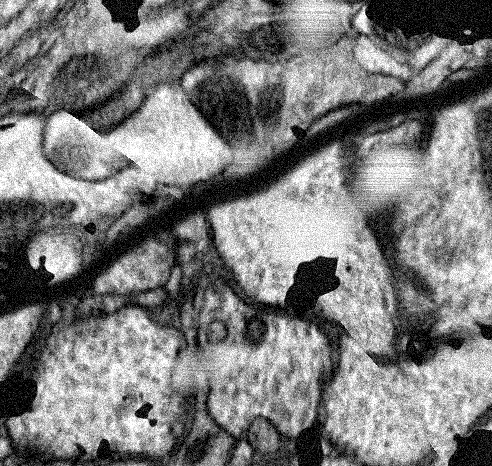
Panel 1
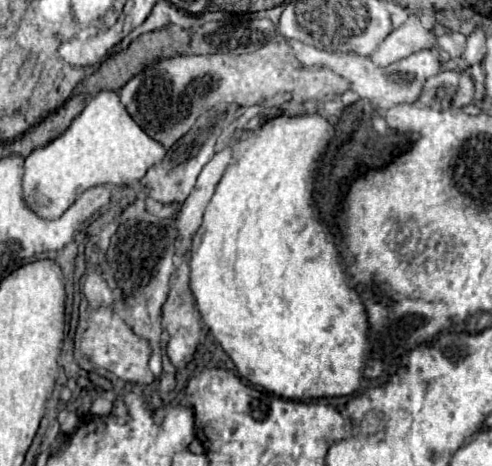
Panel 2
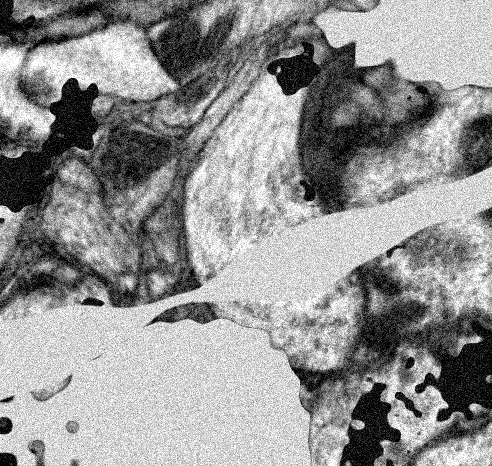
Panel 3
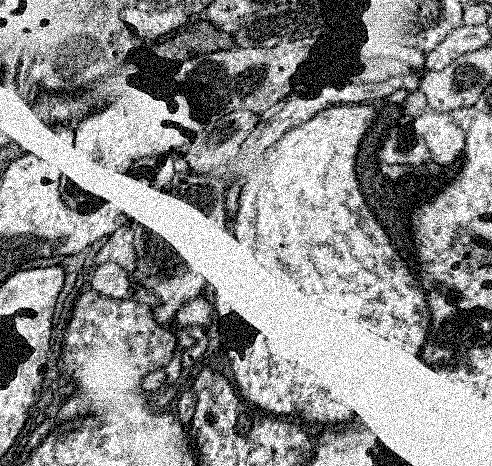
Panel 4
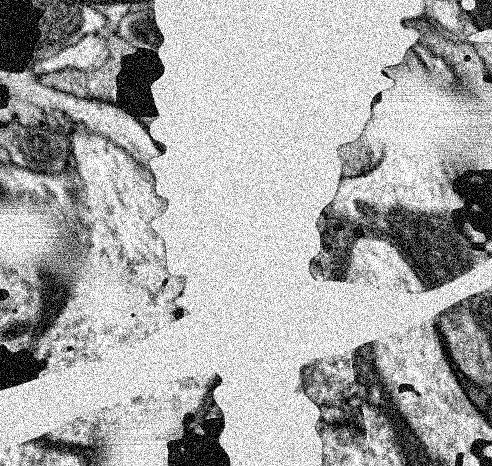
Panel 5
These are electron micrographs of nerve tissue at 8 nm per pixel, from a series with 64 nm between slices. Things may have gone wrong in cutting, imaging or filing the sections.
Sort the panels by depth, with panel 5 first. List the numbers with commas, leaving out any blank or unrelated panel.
5, 1, 4, 3, 2

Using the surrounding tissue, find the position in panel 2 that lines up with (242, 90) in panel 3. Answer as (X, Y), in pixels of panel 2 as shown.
(236, 155)

